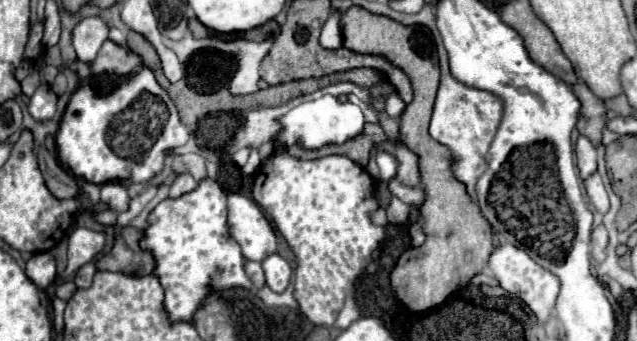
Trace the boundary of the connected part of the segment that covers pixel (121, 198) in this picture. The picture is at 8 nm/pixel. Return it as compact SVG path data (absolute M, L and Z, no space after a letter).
M107 182L101 186L101 202L115 212L129 210L129 194L121 182Z

